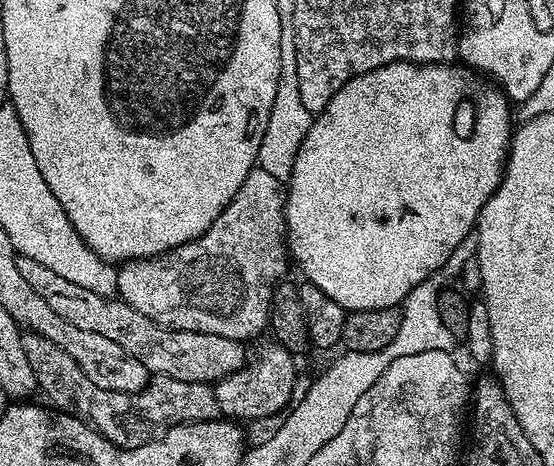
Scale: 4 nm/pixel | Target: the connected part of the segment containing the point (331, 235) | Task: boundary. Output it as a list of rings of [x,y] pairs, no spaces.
[[[398,60],[392,64],[381,66],[377,70],[369,70],[365,74],[355,76],[349,82],[345,82],[345,86],[341,86],[341,90],[337,90],[337,94],[333,94],[333,98],[329,98],[329,102],[326,106],[324,106],[323,111],[314,117],[314,120],[309,126],[309,134],[305,134],[305,142],[301,142],[301,150],[297,150],[297,158],[293,162],[293,174],[291,175],[291,179],[289,181],[289,187],[285,192],[287,198],[285,218],[287,219],[287,242],[289,245],[289,256],[294,263],[295,260],[299,263],[299,268],[303,271],[302,279],[306,281],[306,283],[317,286],[317,290],[325,290],[325,294],[329,294],[329,298],[333,298],[333,302],[340,304],[348,313],[360,312],[361,310],[377,310],[378,308],[393,308],[402,305],[408,294],[410,294],[410,292],[413,291],[419,283],[425,282],[426,279],[430,278],[430,276],[435,273],[436,269],[439,269],[444,265],[445,260],[449,258],[449,254],[453,253],[453,250],[456,249],[458,244],[461,243],[461,240],[465,238],[466,235],[476,231],[479,222],[479,215],[485,206],[485,202],[497,190],[499,183],[503,181],[503,173],[507,167],[507,157],[509,155],[509,149],[513,139],[513,123],[511,124],[511,112],[513,116],[512,105],[498,87],[490,86],[491,88],[485,89],[479,97],[474,97],[474,132],[472,132],[470,136],[459,136],[457,134],[457,130],[455,129],[455,115],[457,114],[457,106],[464,103],[466,96],[463,95],[467,92],[467,80],[461,73],[458,72],[457,69],[451,67],[455,66],[452,66],[450,63],[411,64],[408,60]]]

